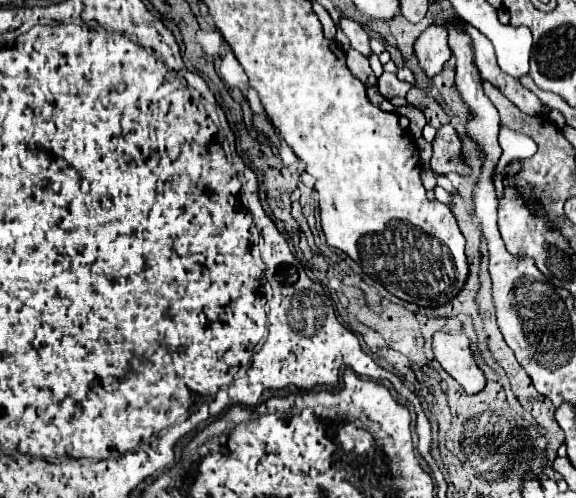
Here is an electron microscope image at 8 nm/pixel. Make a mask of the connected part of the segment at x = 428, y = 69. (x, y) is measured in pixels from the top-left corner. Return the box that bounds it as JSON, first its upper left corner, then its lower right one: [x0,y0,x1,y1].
[414,23,452,77]

